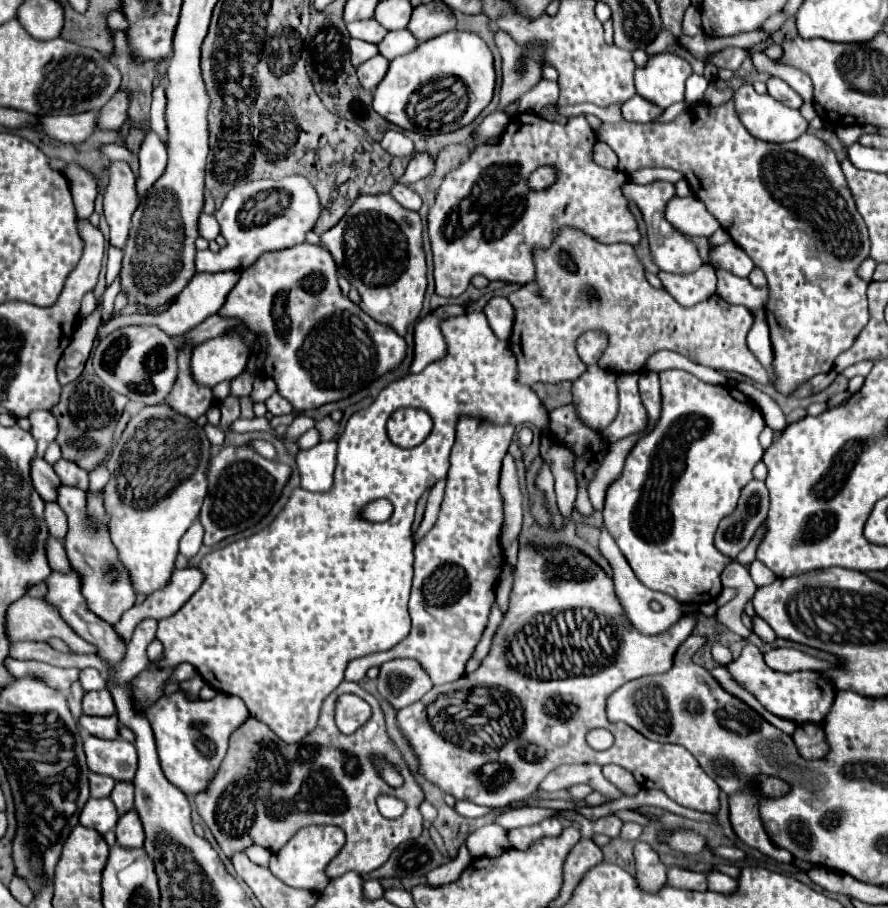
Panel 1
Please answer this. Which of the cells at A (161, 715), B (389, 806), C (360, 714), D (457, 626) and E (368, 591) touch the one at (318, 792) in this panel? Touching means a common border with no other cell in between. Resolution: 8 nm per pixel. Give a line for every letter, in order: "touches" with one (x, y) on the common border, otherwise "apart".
A: touches (223, 757)
B: touches (394, 797)
C: touches (362, 724)
D: touches (350, 681)
E: touches (308, 732)

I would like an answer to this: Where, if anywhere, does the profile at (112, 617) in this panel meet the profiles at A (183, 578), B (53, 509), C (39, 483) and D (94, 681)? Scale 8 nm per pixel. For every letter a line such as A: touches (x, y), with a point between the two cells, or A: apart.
A: touches (123, 613)
B: touches (66, 517)
C: touches (56, 491)
D: apart

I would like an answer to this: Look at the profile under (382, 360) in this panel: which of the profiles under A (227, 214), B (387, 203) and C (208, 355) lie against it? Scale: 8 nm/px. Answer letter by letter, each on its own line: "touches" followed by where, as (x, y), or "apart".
A: touches (269, 251)
B: touches (379, 320)
C: touches (242, 339)

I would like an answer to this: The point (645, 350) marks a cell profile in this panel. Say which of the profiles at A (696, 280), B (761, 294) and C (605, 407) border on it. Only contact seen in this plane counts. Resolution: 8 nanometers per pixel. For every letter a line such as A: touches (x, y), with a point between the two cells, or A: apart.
A: touches (684, 305)
B: touches (733, 303)
C: touches (606, 369)

